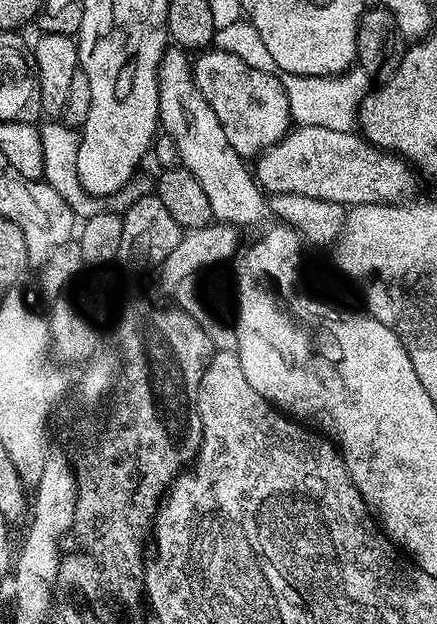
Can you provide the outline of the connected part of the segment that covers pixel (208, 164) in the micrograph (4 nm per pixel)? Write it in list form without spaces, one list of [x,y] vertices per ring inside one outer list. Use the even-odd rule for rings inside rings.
[[[168,47],[163,51],[163,58],[159,61],[159,119],[162,128],[171,134],[177,143],[182,168],[188,169],[201,183],[201,191],[209,199],[211,216],[216,222],[225,226],[255,225],[263,216],[267,217],[268,202],[265,200],[264,190],[260,189],[250,168],[243,166],[244,158],[229,143],[223,124],[213,115],[213,107],[205,103],[201,91],[195,82],[193,67],[188,54],[179,47]]]

